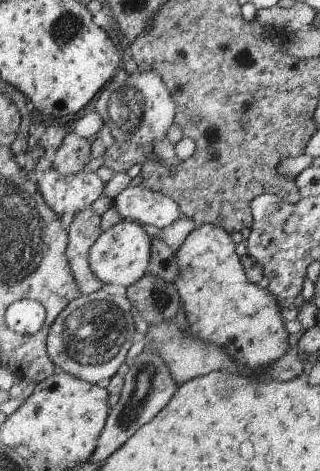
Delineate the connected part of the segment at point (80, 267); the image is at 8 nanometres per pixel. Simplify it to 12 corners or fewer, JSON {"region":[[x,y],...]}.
{"region":[[92,208],[74,218],[68,256],[82,292],[105,287],[93,271],[93,246],[104,232]]}

